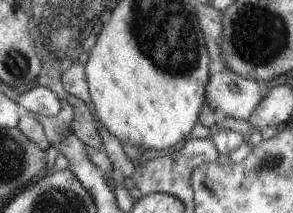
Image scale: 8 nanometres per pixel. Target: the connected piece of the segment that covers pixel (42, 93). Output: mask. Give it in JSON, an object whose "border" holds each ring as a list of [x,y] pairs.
{"border":[[[35,83],[25,90],[20,90],[16,100],[22,111],[30,111],[44,115],[44,117],[52,117],[60,111],[59,97],[48,88]]]}

